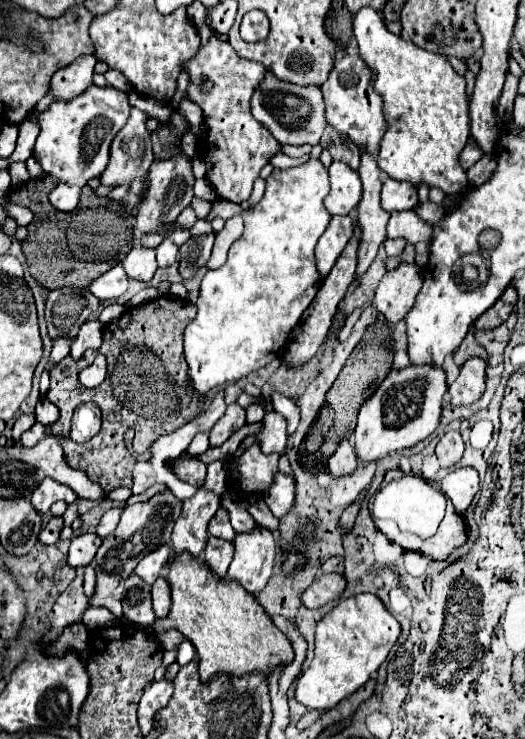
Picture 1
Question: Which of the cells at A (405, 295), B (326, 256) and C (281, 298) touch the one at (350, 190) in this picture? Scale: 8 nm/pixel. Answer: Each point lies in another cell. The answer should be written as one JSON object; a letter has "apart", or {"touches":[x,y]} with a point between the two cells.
{"A":"apart","B":{"touches":[342,215]},"C":{"touches":[326,195]}}

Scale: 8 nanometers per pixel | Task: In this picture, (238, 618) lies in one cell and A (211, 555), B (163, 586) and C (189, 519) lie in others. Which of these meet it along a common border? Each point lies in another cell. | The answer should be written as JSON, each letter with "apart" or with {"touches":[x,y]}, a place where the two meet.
{"A":{"touches":[211,571]},"B":{"touches":[170,598]},"C":{"touches":[188,553]}}

